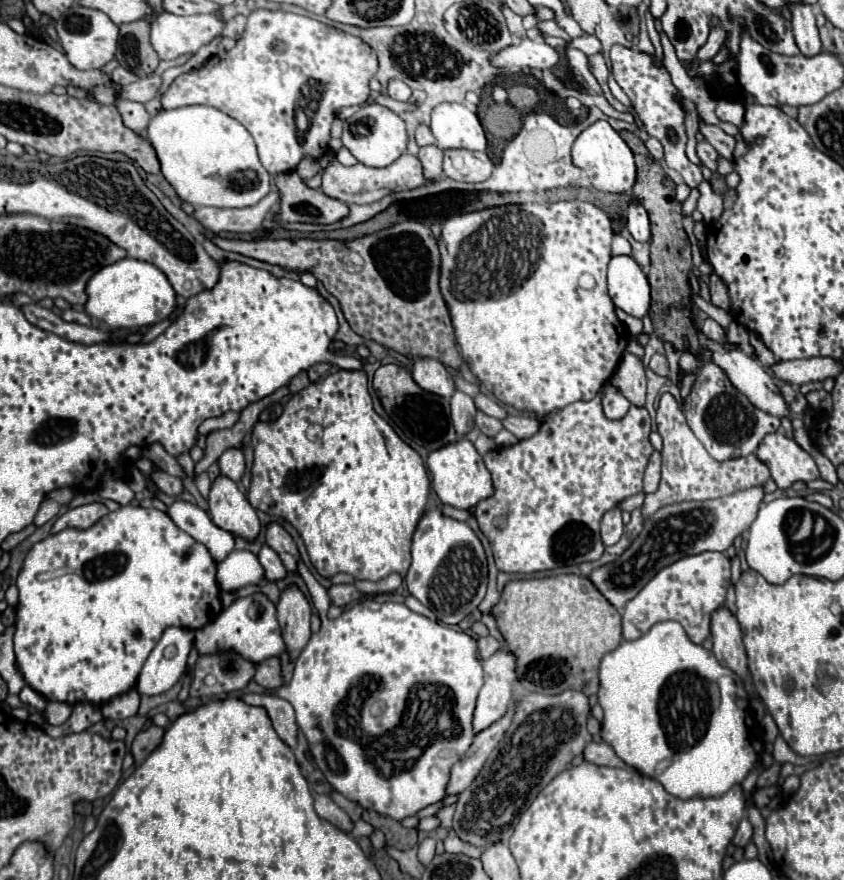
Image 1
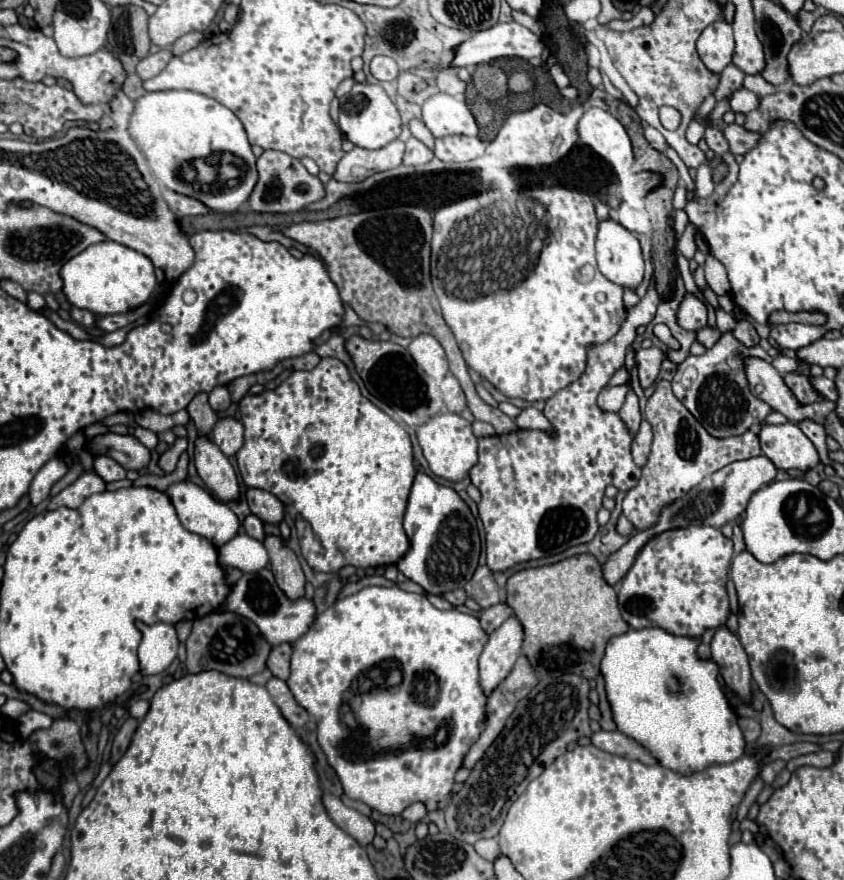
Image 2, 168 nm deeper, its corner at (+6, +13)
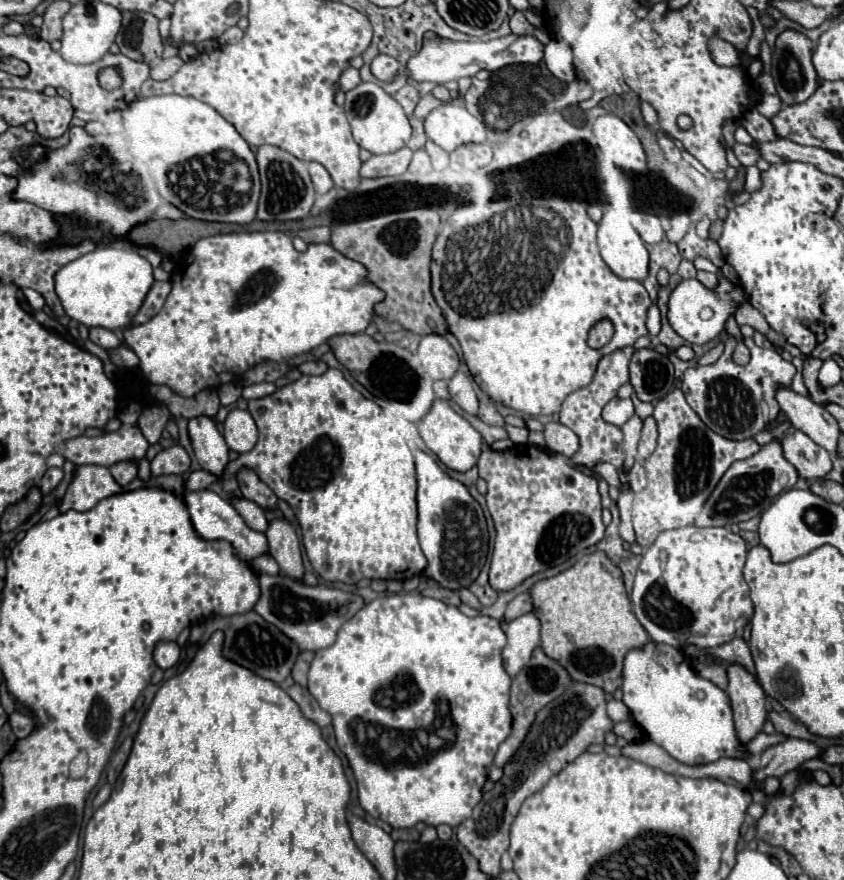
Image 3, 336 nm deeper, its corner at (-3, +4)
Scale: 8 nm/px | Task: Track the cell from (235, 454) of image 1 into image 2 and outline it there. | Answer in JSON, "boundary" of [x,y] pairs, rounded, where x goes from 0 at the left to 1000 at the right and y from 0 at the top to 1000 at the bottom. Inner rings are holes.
{"boundary":[[[262,475],[252,486],[252,502],[267,518],[276,518],[288,507],[288,484],[278,475]]]}

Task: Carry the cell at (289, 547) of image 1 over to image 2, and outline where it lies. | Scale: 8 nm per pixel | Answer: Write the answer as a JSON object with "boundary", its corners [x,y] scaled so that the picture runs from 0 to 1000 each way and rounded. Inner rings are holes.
{"boundary":[[[293,557],[293,570],[297,582],[314,595],[331,595],[335,591],[335,573],[314,557]]]}

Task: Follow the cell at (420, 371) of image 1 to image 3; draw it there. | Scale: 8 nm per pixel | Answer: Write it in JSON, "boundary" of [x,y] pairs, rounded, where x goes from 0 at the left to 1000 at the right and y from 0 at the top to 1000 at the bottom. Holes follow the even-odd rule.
{"boundary":[[[509,378],[498,385],[495,406],[512,431],[533,431],[545,415],[545,406],[528,383]]]}

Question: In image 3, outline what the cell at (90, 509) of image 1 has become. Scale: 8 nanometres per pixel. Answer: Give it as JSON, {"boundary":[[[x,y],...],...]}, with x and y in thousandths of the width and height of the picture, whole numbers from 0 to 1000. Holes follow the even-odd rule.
{"boundary":[[[92,528],[88,544],[78,556],[71,581],[104,581],[116,569],[142,560],[145,553],[133,544],[130,533],[121,528]]]}

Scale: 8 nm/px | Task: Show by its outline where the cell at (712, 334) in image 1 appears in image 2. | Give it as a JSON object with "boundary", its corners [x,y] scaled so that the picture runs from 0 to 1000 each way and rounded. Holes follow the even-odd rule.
{"boundary":[[[814,334],[802,355],[802,364],[812,375],[828,375],[838,370],[838,350],[823,336]]]}

